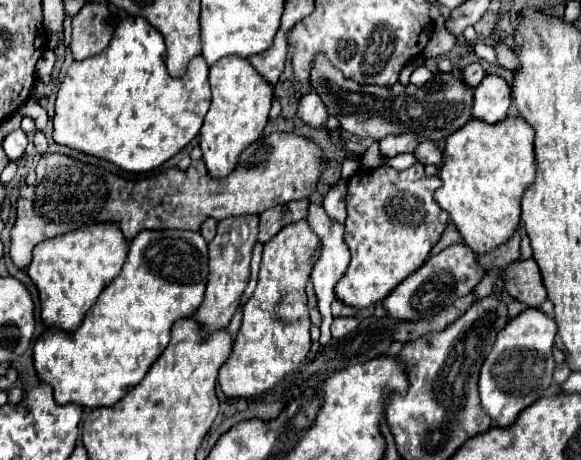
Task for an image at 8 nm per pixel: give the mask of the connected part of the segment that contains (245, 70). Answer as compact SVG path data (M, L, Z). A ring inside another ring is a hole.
M223 57L217 61L217 65L209 69L209 81L213 99L199 133L199 147L203 151L203 161L209 175L213 179L221 179L237 167L243 149L261 137L263 127L267 125L273 89L261 81L261 75L255 73L255 69L249 67L249 61L243 57Z

